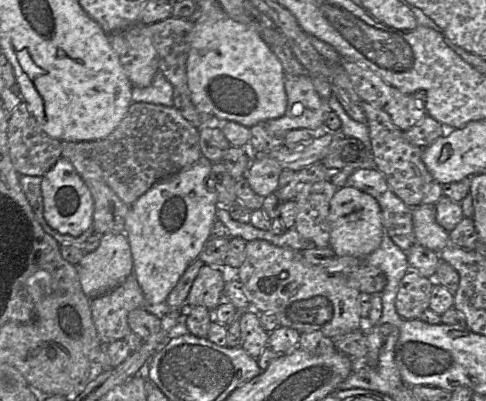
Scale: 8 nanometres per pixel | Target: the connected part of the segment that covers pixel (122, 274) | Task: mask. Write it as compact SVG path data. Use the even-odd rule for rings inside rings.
M101 235L98 248L85 254L76 267L83 291L89 299L114 290L133 272L133 259L126 235Z

